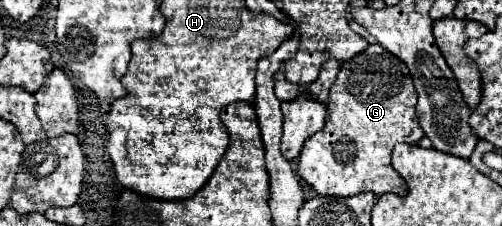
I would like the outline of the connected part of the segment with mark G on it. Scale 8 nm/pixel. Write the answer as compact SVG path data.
M369 45L363 53L341 65L339 75L329 91L329 117L325 119L325 129L309 137L305 141L305 149L299 157L297 173L301 179L311 185L317 195L329 195L329 197L353 197L363 191L371 191L377 197L385 193L405 195L405 181L395 173L391 167L391 151L397 143L419 143L423 137L423 129L417 121L415 113L417 105L417 91L413 87L409 69L403 65L401 59L391 55L381 45Z

